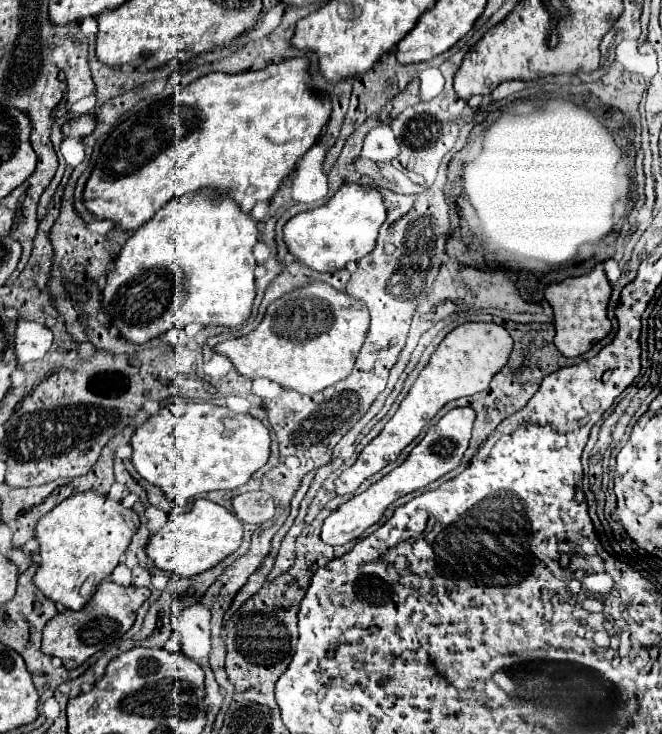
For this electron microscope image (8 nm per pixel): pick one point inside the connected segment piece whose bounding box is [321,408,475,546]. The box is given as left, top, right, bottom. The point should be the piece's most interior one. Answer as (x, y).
(442, 449)

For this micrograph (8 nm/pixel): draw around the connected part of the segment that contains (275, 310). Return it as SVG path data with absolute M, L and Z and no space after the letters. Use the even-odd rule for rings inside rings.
M311 282L271 302L267 306L261 324L253 332L217 344L215 352L227 356L239 370L239 374L247 376L249 380L269 378L281 384L283 388L291 388L301 394L317 394L351 374L359 348L365 342L367 330L369 330L369 310L363 300L349 296L347 292L339 292L325 282Z

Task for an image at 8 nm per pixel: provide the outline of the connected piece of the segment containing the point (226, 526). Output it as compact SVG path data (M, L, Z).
M195 500L193 508L189 510L177 506L173 508L165 526L149 538L145 552L157 568L169 570L183 578L191 578L213 568L223 558L233 554L241 546L241 538L243 524L239 522L237 516L233 516L227 508L211 500Z

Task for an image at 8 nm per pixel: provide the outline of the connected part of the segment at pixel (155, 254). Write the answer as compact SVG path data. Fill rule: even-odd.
M191 192L171 200L127 238L123 250L115 258L115 272L107 276L107 284L103 288L103 306L113 328L117 328L125 340L135 344L143 344L171 328L183 328L191 322L239 328L249 318L255 300L253 270L257 262L251 250L257 240L257 220L253 220L251 214L239 212L239 204L235 204L235 200L227 200L227 196Z

